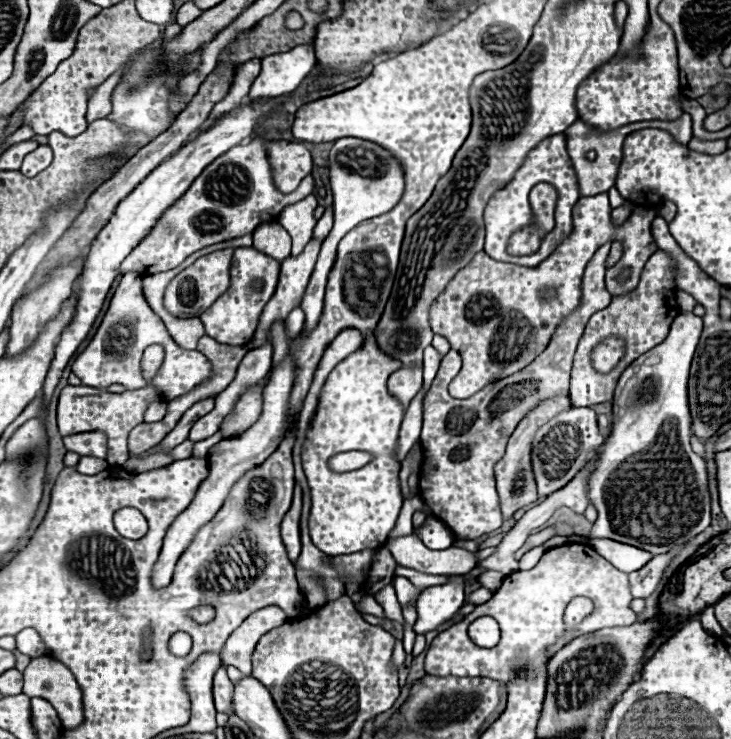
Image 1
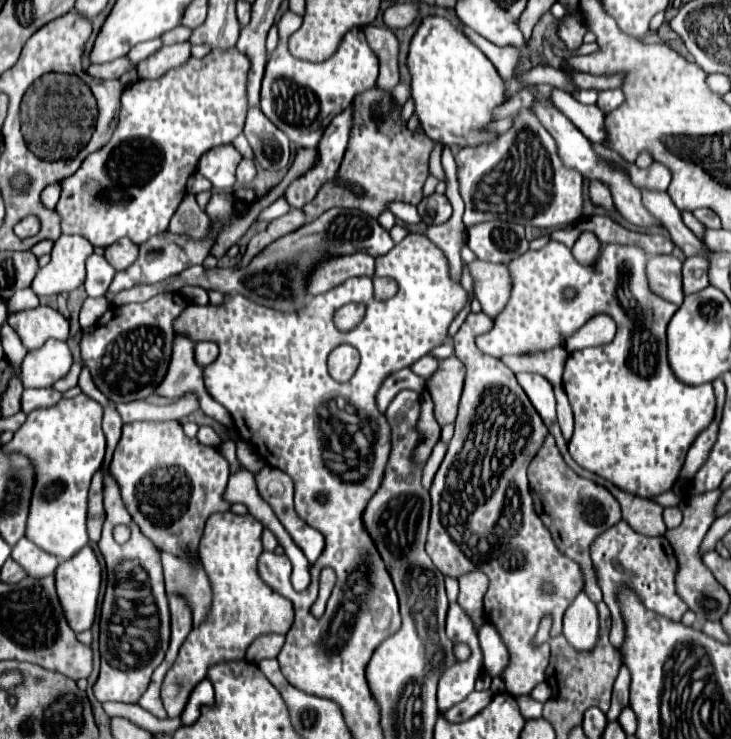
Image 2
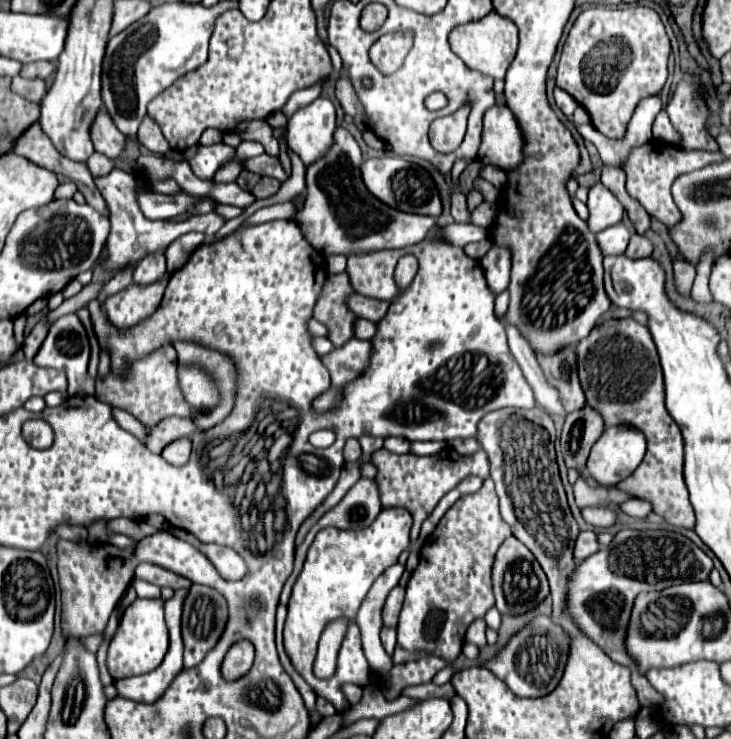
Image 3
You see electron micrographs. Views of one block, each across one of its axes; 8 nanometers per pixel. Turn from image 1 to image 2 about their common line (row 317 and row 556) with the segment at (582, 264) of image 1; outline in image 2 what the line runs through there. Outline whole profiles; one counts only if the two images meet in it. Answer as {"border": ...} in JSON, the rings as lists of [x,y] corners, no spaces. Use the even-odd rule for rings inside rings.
{"border":[[[470,312],[466,322],[454,336],[454,354],[466,366],[466,382],[458,408],[456,432],[448,444],[446,458],[440,464],[430,486],[432,516],[430,516],[426,552],[444,576],[460,578],[462,574],[474,570],[480,570],[488,576],[490,584],[484,596],[484,614],[486,620],[498,626],[498,632],[510,650],[510,664],[508,664],[510,668],[502,672],[502,680],[510,694],[522,696],[522,694],[530,694],[532,688],[546,678],[544,672],[550,660],[550,644],[540,644],[540,646],[534,644],[534,636],[538,632],[540,620],[544,616],[552,616],[552,630],[550,630],[552,638],[562,632],[564,610],[570,606],[576,594],[582,592],[584,574],[578,562],[574,562],[572,558],[564,556],[558,550],[556,542],[552,542],[550,532],[546,530],[546,526],[542,524],[542,520],[532,508],[532,494],[528,488],[526,468],[532,462],[534,454],[540,450],[542,440],[546,440],[548,430],[542,418],[538,418],[534,406],[530,406],[530,400],[526,398],[522,386],[518,386],[514,372],[504,362],[486,356],[476,348],[474,338],[478,334],[488,332],[490,328],[492,328],[490,316],[486,316],[484,312],[480,314]],[[544,582],[550,582],[554,586],[552,596],[544,596],[540,592],[540,586]]]}

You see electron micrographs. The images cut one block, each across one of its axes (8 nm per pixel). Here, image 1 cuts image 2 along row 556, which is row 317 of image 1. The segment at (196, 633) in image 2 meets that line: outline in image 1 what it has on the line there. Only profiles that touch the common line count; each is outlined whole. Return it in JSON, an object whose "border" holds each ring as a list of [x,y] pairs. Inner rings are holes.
{"border":[[[236,248],[234,258],[232,258],[232,268],[230,268],[230,288],[224,292],[214,306],[210,306],[200,320],[206,326],[206,334],[214,338],[220,344],[230,344],[230,346],[244,346],[250,342],[258,318],[262,314],[262,308],[266,302],[272,298],[276,284],[278,284],[278,274],[280,274],[280,262],[274,258],[256,252],[254,248]],[[260,284],[260,288],[256,288]]]}

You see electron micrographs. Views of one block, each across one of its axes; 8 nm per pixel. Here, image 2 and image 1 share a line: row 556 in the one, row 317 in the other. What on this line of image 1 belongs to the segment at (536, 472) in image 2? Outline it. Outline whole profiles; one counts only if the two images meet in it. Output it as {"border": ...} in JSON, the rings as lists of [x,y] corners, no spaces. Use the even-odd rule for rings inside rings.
{"border":[[[606,242],[586,266],[582,278],[582,304],[566,318],[564,326],[558,326],[548,348],[522,372],[488,384],[482,392],[476,392],[470,400],[456,400],[448,394],[446,384],[451,382],[462,367],[458,352],[450,350],[440,364],[436,380],[428,390],[422,410],[422,468],[418,494],[432,510],[432,516],[442,520],[456,540],[476,540],[502,526],[502,512],[498,508],[498,492],[494,484],[494,464],[504,456],[506,442],[522,416],[534,408],[540,400],[568,392],[570,368],[576,352],[576,344],[584,334],[584,326],[590,316],[610,304],[610,292],[604,286],[604,260],[612,242]]]}

